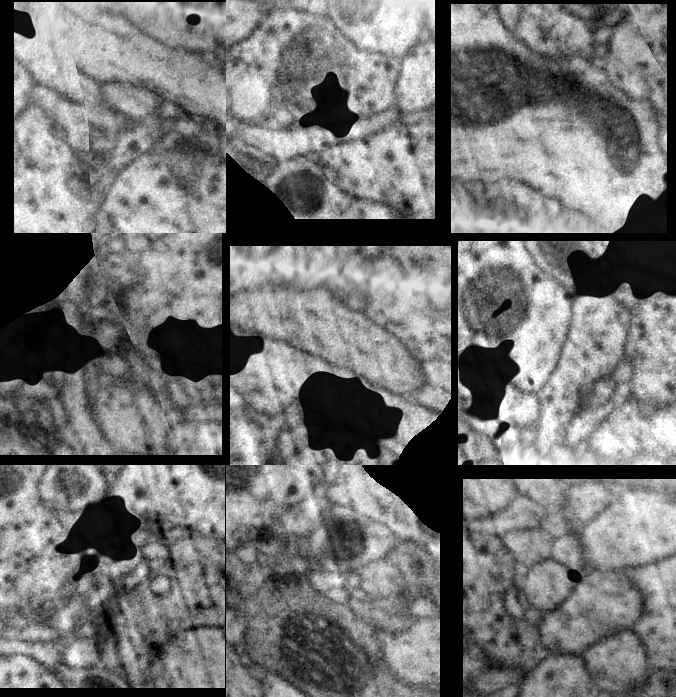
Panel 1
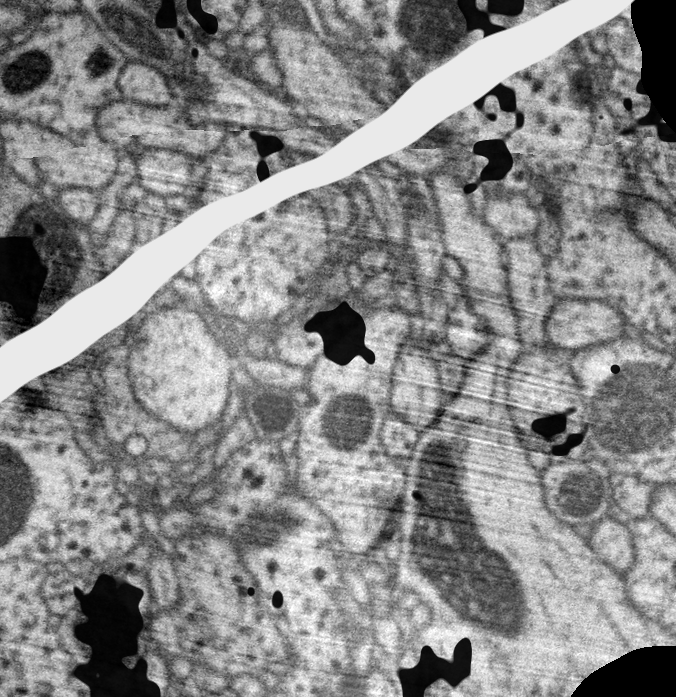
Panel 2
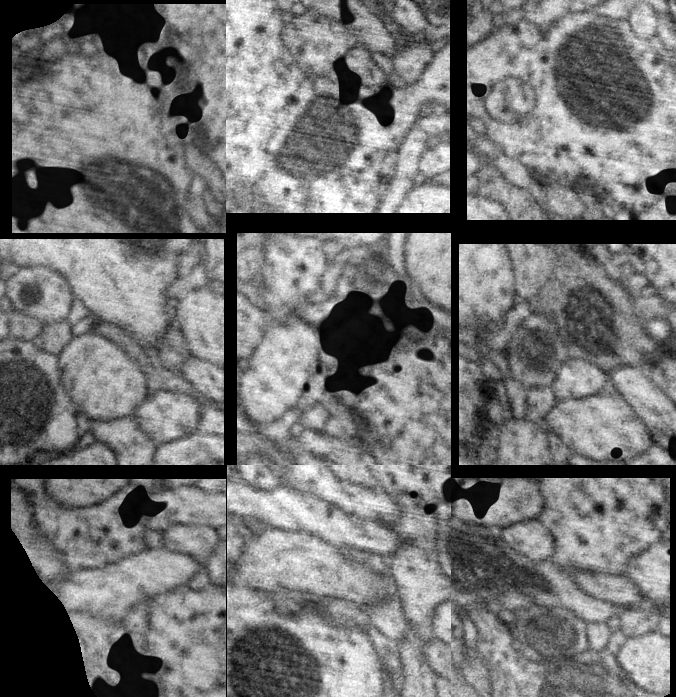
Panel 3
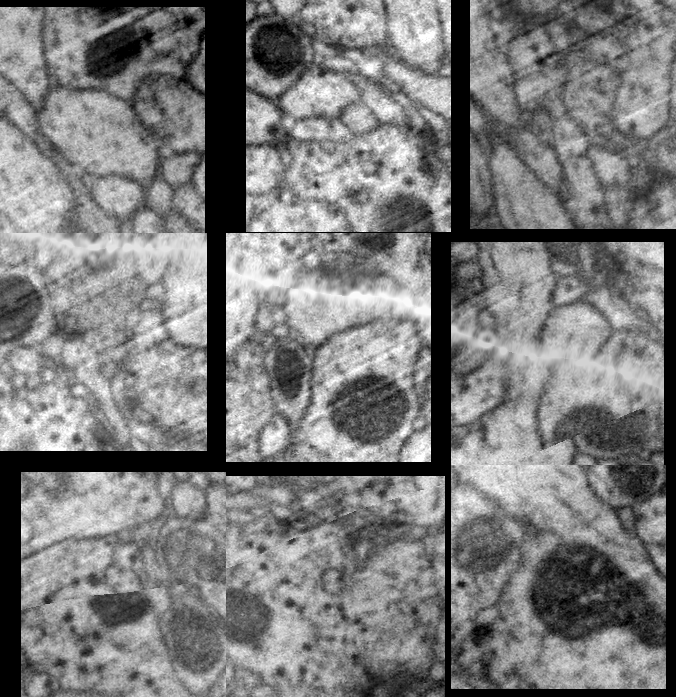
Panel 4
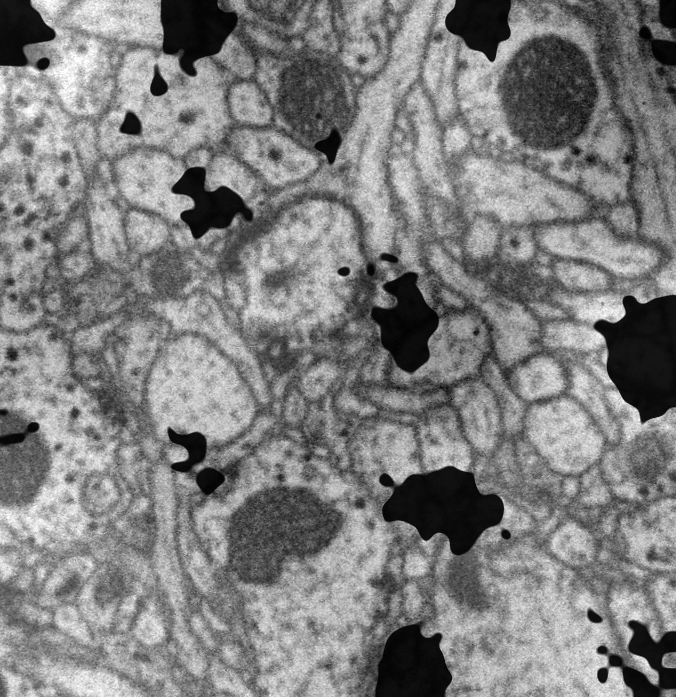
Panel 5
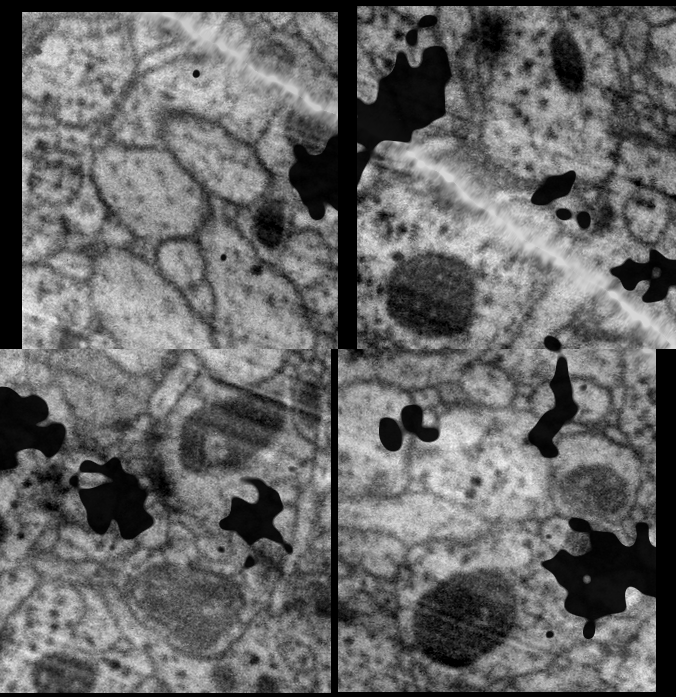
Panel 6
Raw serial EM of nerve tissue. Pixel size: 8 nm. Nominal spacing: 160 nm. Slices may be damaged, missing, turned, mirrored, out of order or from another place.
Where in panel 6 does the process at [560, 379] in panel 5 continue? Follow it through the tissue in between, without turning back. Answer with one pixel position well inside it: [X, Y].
[484, 385]

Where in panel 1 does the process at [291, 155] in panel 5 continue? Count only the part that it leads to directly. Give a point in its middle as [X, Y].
[602, 603]

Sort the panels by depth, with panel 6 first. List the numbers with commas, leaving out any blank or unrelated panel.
6, 4, 1, 2, 3, 5

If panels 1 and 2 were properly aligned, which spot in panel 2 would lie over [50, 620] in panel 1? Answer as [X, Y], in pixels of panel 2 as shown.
[246, 508]

